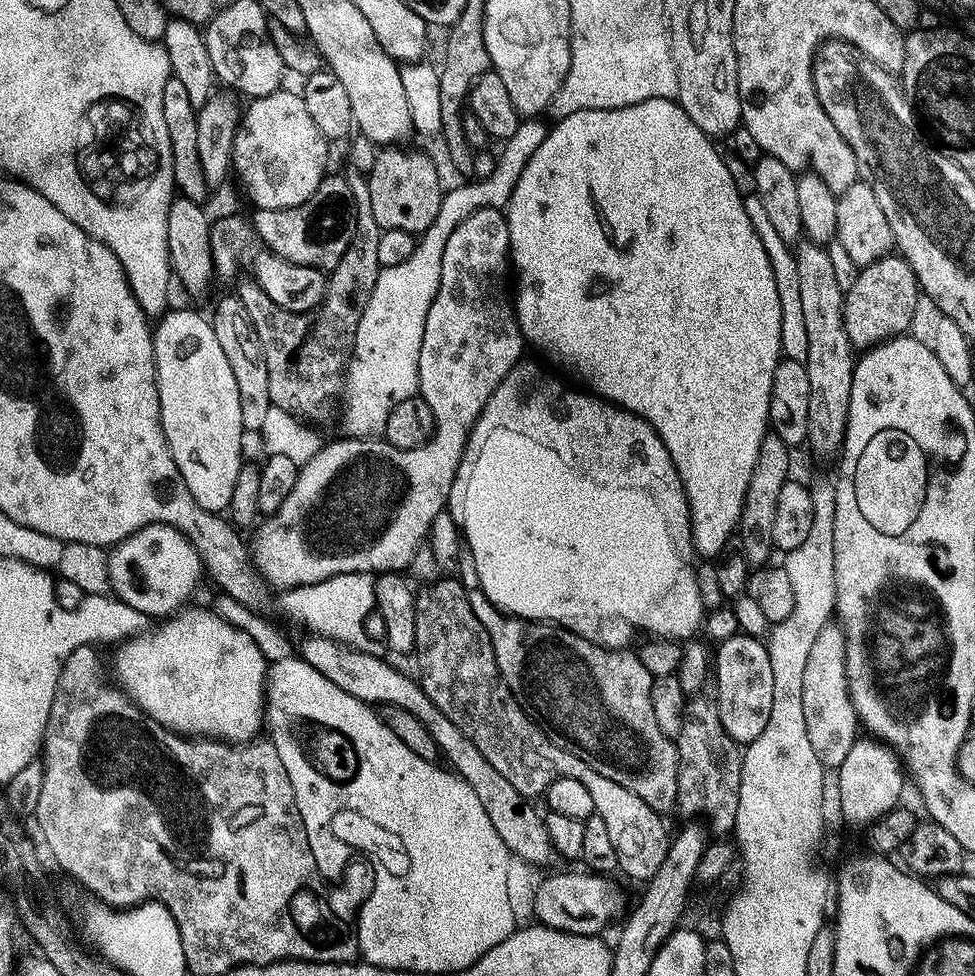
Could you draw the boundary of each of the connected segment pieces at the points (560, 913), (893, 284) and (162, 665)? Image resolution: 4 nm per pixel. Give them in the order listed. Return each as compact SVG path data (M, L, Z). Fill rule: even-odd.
M591 870L579 871L556 872L535 886L534 916L539 923L548 928L579 936L594 936L603 933L603 928L611 920L619 921L625 915L624 892L607 875Z
M887 254L880 260L861 267L857 274L857 280L850 287L850 290L844 293L845 330L853 349L867 350L896 337L903 337L909 331L907 328L911 326L912 319L916 316L916 303L919 300L922 300L920 284L917 281L917 276L903 257Z
M193 606L185 607L183 610L167 617L163 622L157 623L155 627L144 633L142 636L136 636L133 640L125 640L119 645L120 648L116 652L116 676L114 672L114 680L119 687L123 688L132 701L137 704L147 716L153 716L159 724L165 724L166 727L171 728L173 732L179 732L181 734L187 734L192 738L215 738L221 742L227 742L229 744L239 744L241 746L247 745L249 742L257 739L261 735L260 727L264 724L264 708L266 712L266 681L270 676L270 661L264 657L262 650L258 648L258 642L254 642L254 638L250 638L250 634L246 634L242 630L238 630L234 626L230 626L224 621L224 619L215 612L212 611L211 607L204 606L204 608L192 608Z

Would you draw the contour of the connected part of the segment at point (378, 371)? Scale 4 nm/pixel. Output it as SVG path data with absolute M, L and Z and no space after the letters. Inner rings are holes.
M524 118L521 119L518 130L514 130L514 134L509 140L503 141L502 147L504 148L500 152L500 157L497 155L495 157L494 163L492 165L492 172L489 176L477 179L475 182L477 184L468 184L472 182L460 182L457 188L450 187L443 193L441 198L441 205L438 209L438 216L434 218L434 222L429 226L423 235L419 237L416 241L416 249L410 258L407 258L406 262L401 262L398 266L390 266L389 268L381 268L378 274L378 282L374 282L374 290L370 294L368 303L364 305L364 313L362 318L358 322L356 327L356 345L352 347L352 355L346 365L346 403L342 408L342 416L344 412L344 432L347 433L349 437L367 437L372 438L376 432L377 434L383 433L384 427L386 426L386 418L390 418L390 412L398 406L398 402L402 402L406 398L417 395L419 389L418 382L418 354L422 350L422 334L424 333L424 327L426 326L426 314L430 314L430 306L434 302L434 298L438 294L440 289L440 279L442 278L442 254L446 250L446 242L450 239L450 234L454 234L454 230L458 230L458 226L466 218L470 218L470 214L474 214L482 210L483 208L498 208L503 209L507 205L508 200L514 194L514 186L518 186L518 178L522 178L522 170L526 170L526 162L530 162L530 158L534 158L534 150L538 150L538 146L542 146L542 142L546 138L548 133L549 125L547 123L543 124L543 119L540 118Z

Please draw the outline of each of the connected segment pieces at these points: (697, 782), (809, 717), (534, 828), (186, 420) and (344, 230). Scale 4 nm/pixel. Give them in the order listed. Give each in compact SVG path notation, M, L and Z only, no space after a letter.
M713 693L695 695L687 703L681 734L677 736L676 741L680 758L677 811L690 816L686 818L698 818L698 815L702 814L708 817L707 823L715 835L729 835L736 826L743 755L739 744L730 738L730 734L727 734L725 726L722 725L720 703Z
M829 622L822 634L818 634L814 650L810 650L810 662L806 664L806 678L802 684L802 706L806 706L806 730L810 734L810 744L814 746L814 754L818 754L818 762L823 764L825 769L838 770L842 762L846 762L846 756L850 754L850 748L854 746L862 728L848 689L848 641L839 623Z
M308 634L305 637L298 649L299 655L307 664L314 666L318 674L330 678L330 682L334 682L338 690L346 690L346 694L369 706L389 704L401 707L425 724L426 730L433 735L434 742L440 747L443 759L448 759L451 771L462 777L470 790L474 790L474 794L482 802L482 807L486 809L486 815L494 830L498 830L498 838L506 842L509 853L515 859L517 856L528 864L548 864L554 859L545 817L536 813L528 805L531 803L526 797L518 794L518 790L514 790L514 786L510 786L510 782L506 782L506 778L502 778L502 774L498 774L498 770L494 770L494 766L490 766L490 762L482 758L482 750L478 750L478 746L474 746L474 742L470 742L470 738L466 738L466 734L462 734L462 730L458 730L458 726L454 726L454 722L450 722L450 718L446 718L446 714L442 714L442 710L438 710L438 706L430 702L415 675L403 676L394 665L383 660L383 655L366 654L361 647L351 648L348 644L335 644L328 636Z
M180 308L177 312L175 312L175 310L169 310L155 321L152 334L152 349L154 350L154 362L156 363L156 385L158 386L158 402L160 403L160 425L164 431L166 442L170 446L170 454L174 458L174 462L178 466L178 470L182 474L182 478L186 482L186 486L190 490L194 502L198 502L198 506L202 506L202 510L206 510L207 512L213 514L223 513L225 510L231 509L232 503L230 502L230 497L234 495L234 482L238 482L240 468L246 462L246 456L244 456L244 438L246 438L246 431L242 424L238 385L234 382L234 373L230 370L230 364L226 360L225 352L222 350L221 343L215 338L215 330L212 329L211 323L205 318L203 320L198 313L191 312L188 308Z
M325 175L312 197L298 206L256 208L253 213L250 223L261 245L298 266L320 268L323 265L328 270L335 268L336 261L342 258L348 241L356 233L354 194L350 194L350 186L343 175Z

